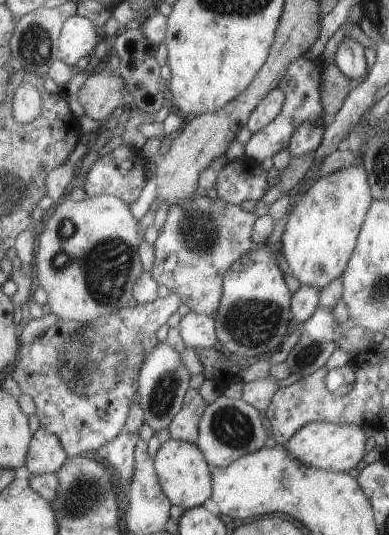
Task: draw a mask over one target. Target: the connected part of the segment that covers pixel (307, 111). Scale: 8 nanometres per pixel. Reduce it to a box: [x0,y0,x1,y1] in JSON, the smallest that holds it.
[245,56,328,163]

